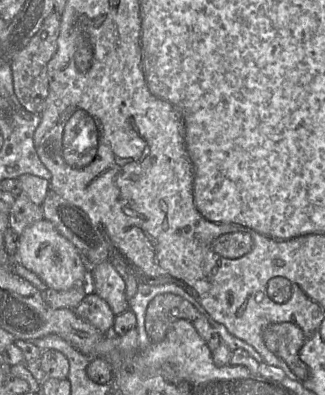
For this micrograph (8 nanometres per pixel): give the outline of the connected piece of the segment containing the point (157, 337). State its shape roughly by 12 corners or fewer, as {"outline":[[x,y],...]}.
{"outline":[[164,293],[146,310],[153,343],[178,320],[190,321],[211,352],[221,337],[186,299]]}

